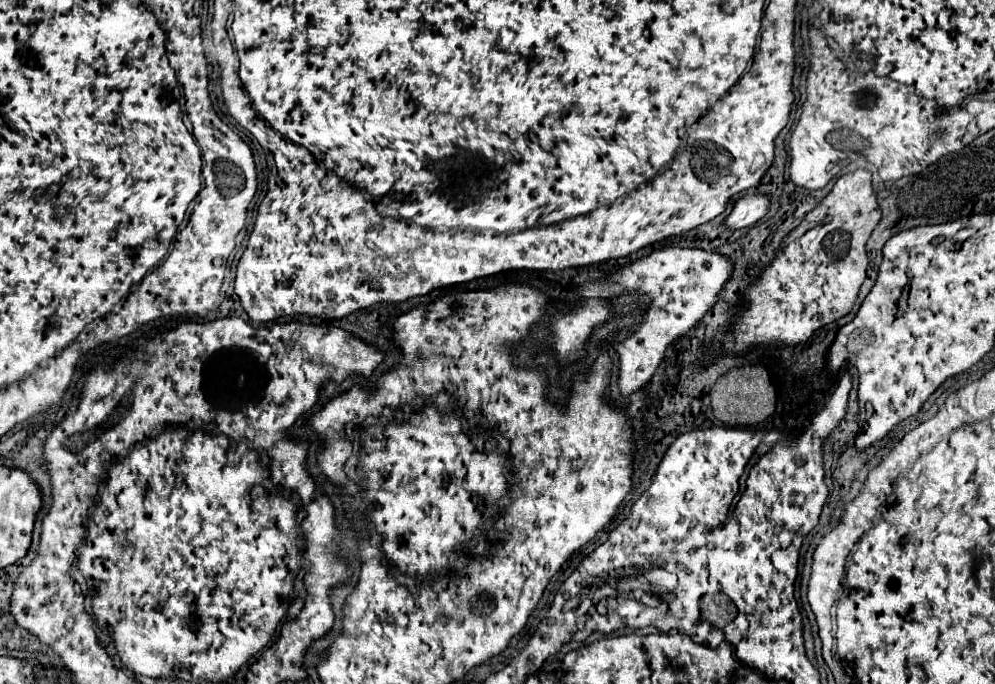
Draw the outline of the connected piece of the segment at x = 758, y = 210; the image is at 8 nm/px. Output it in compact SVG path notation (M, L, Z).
M745 195L735 205L731 215L727 217L725 225L729 229L741 229L757 223L769 209L769 197L767 195Z

